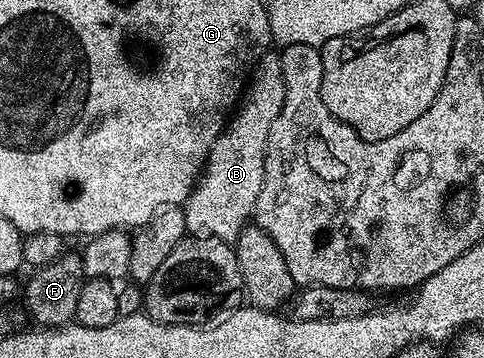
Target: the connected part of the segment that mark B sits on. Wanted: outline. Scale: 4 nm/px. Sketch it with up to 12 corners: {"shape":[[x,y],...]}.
{"shape":[[275,50],[183,204],[189,236],[234,241],[264,180],[286,81]]}

